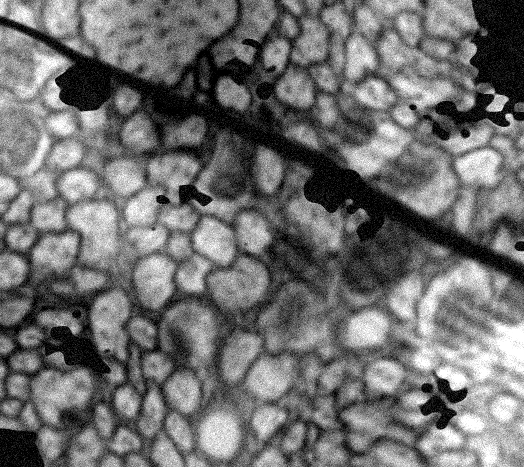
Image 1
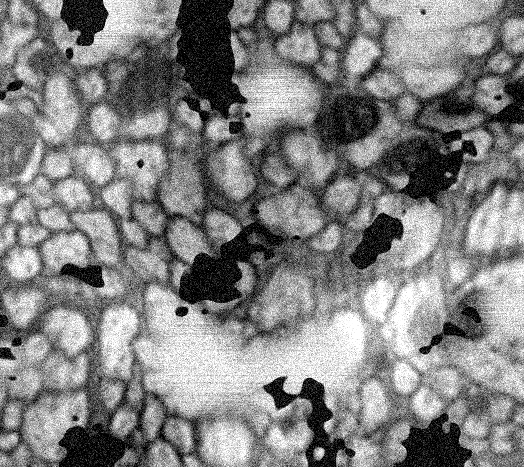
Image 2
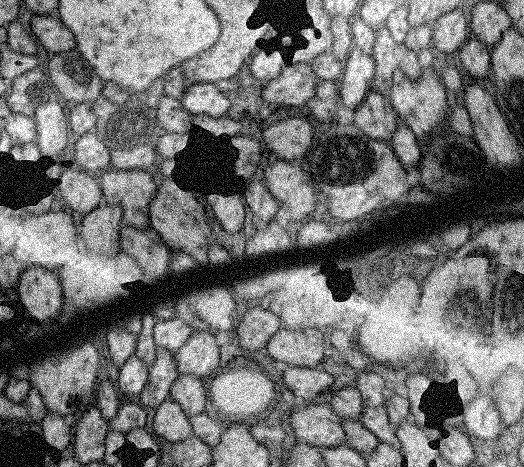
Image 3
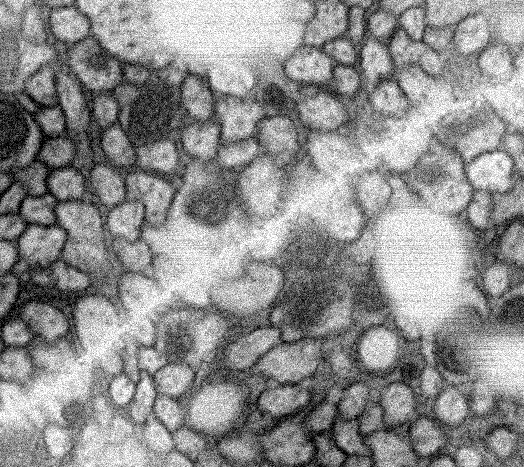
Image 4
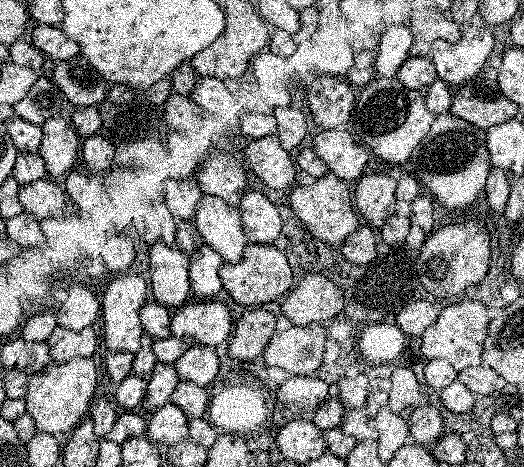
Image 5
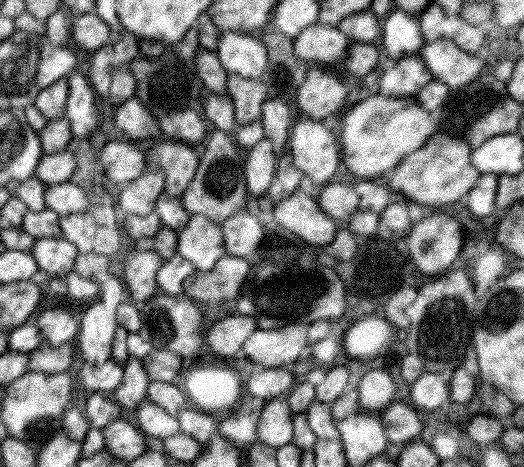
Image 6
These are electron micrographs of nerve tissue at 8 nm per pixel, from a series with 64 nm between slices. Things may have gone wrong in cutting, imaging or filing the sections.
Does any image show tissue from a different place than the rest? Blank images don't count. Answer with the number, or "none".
none

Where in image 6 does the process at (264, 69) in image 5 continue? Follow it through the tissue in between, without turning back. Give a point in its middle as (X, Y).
(296, 13)

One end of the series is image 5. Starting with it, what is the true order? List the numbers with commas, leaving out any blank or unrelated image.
5, 2, 3, 1, 4, 6

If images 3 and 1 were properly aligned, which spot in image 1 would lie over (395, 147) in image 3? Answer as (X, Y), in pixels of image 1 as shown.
(394, 115)

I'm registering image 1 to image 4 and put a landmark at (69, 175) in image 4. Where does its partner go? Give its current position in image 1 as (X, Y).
(82, 174)

